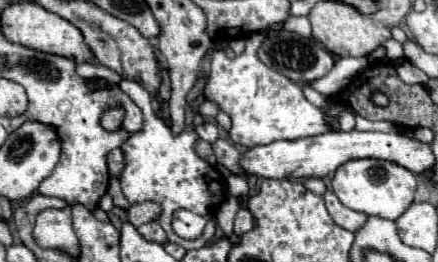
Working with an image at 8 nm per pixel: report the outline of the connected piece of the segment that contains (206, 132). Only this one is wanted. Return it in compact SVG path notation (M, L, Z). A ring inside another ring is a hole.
M203 123L203 125L195 127L195 133L197 133L201 139L209 141L209 143L213 143L215 139L219 137L219 133L217 133L217 126L213 123Z

